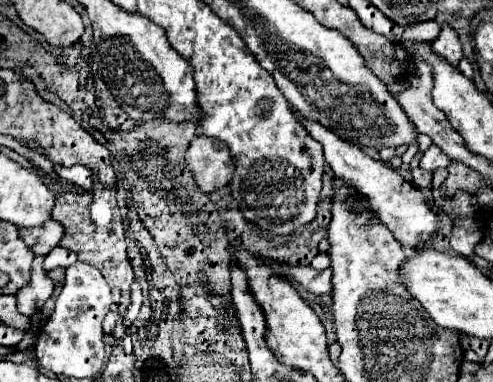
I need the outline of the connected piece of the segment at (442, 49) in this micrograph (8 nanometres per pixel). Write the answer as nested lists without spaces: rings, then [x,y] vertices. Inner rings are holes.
[[[442,24],[438,38],[432,42],[432,50],[436,50],[436,54],[452,62],[452,66],[458,66],[462,58],[462,46],[458,40],[458,32],[450,24]]]

